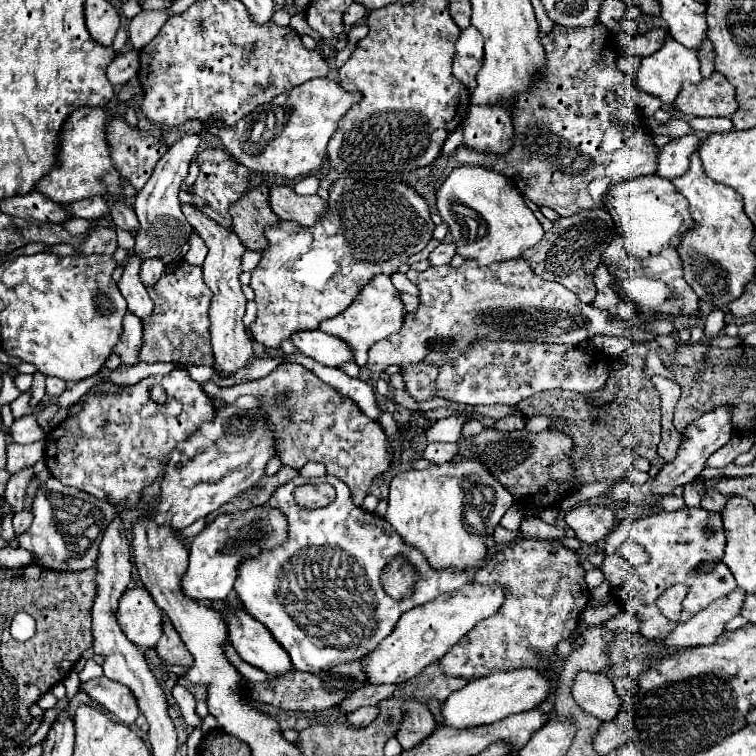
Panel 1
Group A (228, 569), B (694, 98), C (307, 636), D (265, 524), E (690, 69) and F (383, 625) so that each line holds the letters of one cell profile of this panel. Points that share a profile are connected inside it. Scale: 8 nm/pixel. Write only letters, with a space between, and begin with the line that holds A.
A D
B
C F
E

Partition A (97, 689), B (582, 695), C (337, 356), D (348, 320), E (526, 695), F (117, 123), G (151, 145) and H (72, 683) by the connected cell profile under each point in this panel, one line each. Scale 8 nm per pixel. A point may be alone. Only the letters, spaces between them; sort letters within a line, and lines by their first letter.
A
B
C
D
E
F G
H

